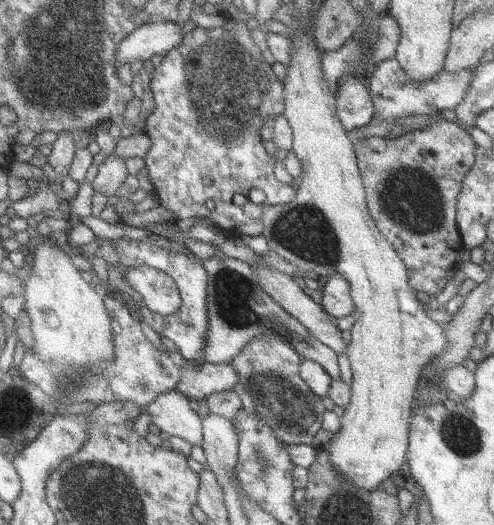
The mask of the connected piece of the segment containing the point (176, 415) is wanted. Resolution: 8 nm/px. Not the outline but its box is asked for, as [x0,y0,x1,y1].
[142,390,202,446]

